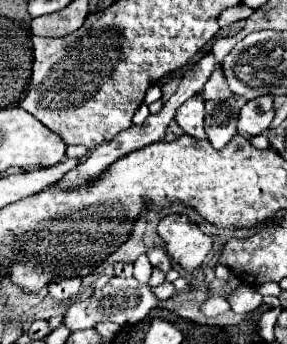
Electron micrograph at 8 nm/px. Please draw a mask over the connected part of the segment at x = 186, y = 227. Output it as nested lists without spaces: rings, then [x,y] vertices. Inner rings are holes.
[[[171,213],[163,217],[157,225],[157,233],[163,239],[167,255],[189,275],[203,263],[213,247],[213,239],[187,215]]]

